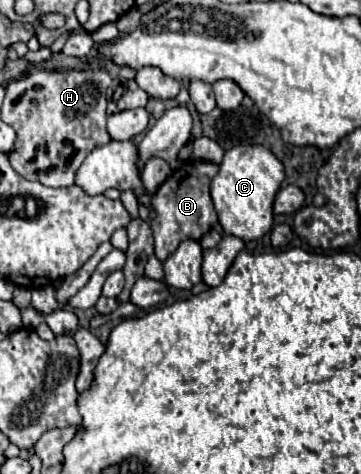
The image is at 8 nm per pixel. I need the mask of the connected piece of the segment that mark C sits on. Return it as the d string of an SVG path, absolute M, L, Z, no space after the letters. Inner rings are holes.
M260 144L234 146L224 154L218 176L210 184L210 194L218 220L226 234L238 236L242 240L262 238L272 228L272 202L284 180L282 162Z

